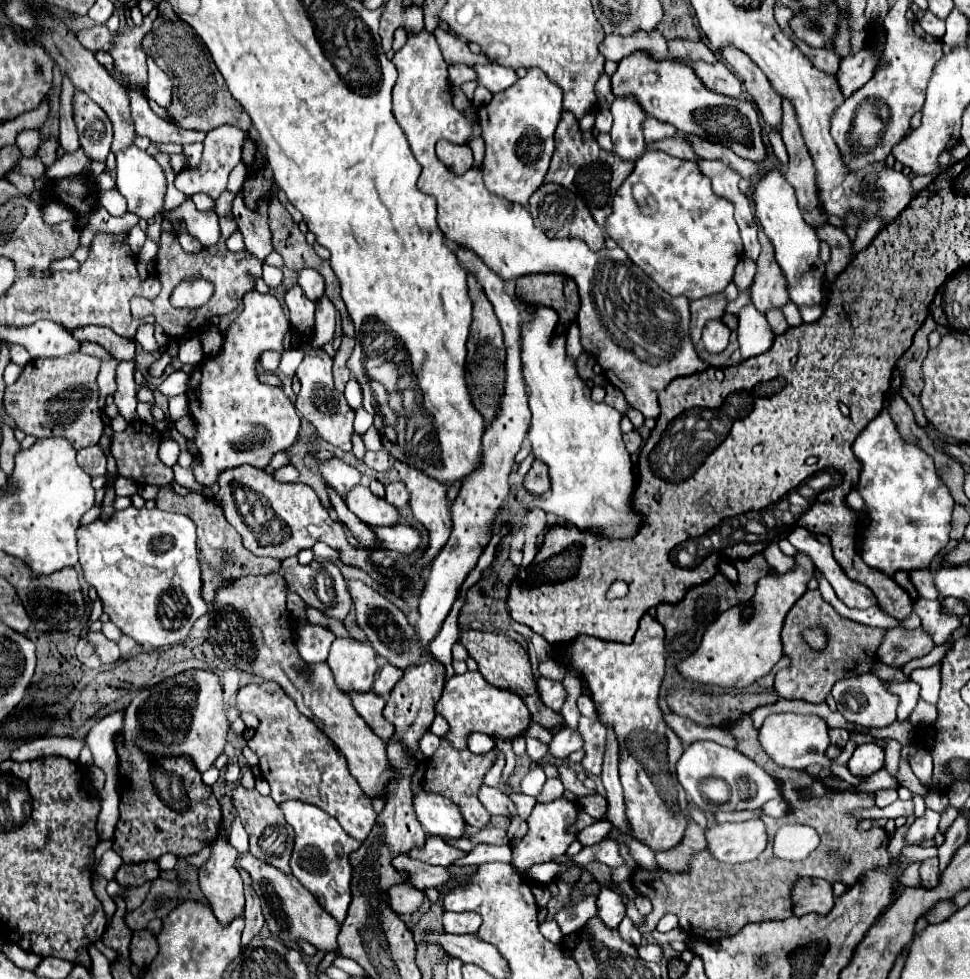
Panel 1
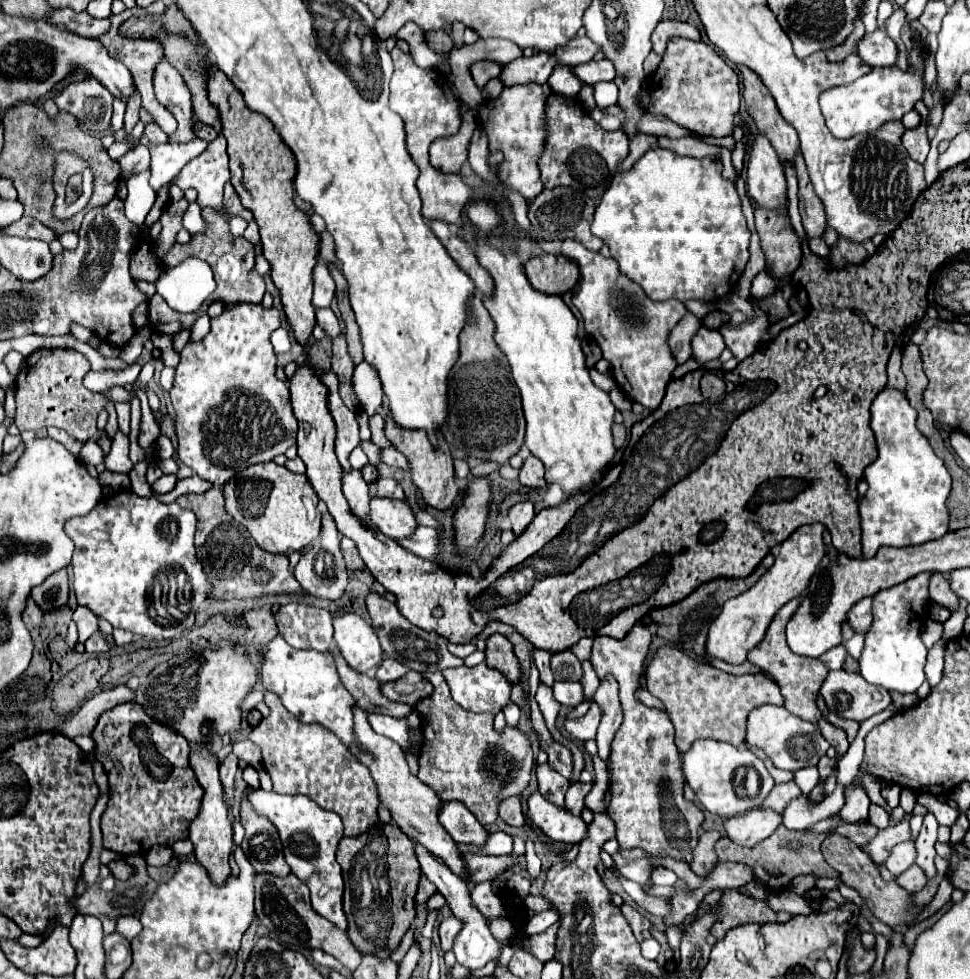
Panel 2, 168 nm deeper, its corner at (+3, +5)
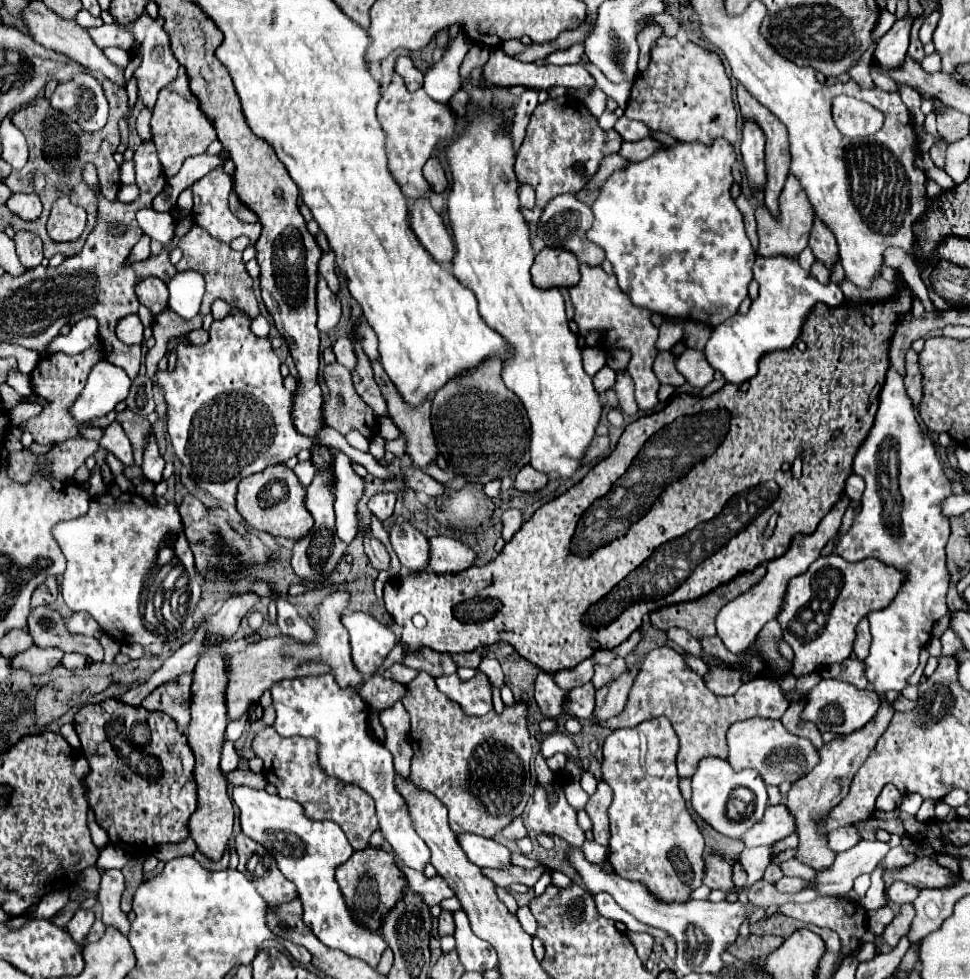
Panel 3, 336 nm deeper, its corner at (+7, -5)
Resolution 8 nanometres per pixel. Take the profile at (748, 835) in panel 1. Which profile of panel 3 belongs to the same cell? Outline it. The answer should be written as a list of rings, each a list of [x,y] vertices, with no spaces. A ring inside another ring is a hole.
[[[783,804],[777,806],[767,806],[765,816],[753,824],[753,828],[749,828],[743,834],[743,844],[747,848],[753,846],[763,846],[763,844],[775,844],[779,840],[783,840],[785,836],[789,836],[795,830],[795,820],[789,814],[789,810]]]

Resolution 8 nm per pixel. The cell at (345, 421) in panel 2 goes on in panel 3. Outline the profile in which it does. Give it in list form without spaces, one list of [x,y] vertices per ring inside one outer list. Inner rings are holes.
[[[343,452],[335,454],[335,478],[337,478],[335,534],[341,542],[349,546],[353,538],[357,536],[357,528],[355,528],[357,526],[357,502],[363,496],[363,478],[359,478],[353,472],[349,456]]]

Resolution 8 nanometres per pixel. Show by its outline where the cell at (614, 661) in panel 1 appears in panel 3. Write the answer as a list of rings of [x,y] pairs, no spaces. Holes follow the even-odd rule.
[[[655,718],[641,722],[635,728],[619,728],[611,732],[603,744],[601,780],[613,790],[613,802],[609,806],[611,840],[607,860],[621,878],[643,882],[653,896],[667,902],[685,902],[689,894],[703,882],[703,836],[689,814],[685,800],[679,792],[679,776],[675,768],[675,756],[679,748],[679,738],[667,718]]]

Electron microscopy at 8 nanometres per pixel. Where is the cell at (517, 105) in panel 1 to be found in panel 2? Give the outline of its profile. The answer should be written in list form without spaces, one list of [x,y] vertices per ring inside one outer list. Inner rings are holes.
[[[517,84],[507,86],[499,98],[489,100],[479,108],[481,126],[489,136],[489,150],[499,150],[505,154],[505,160],[499,168],[499,180],[529,200],[543,190],[537,158],[541,156],[545,144],[545,100],[549,94],[551,88],[547,84]]]

